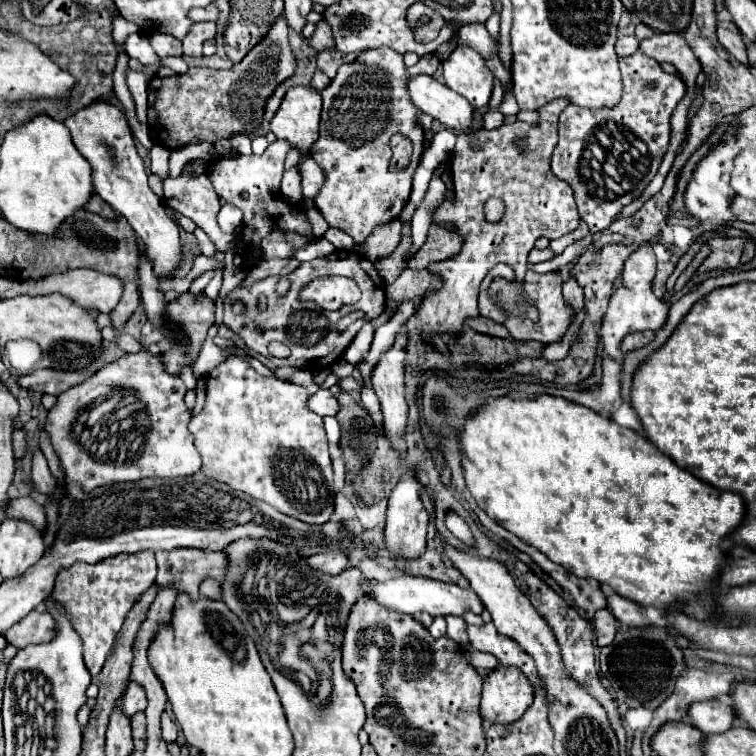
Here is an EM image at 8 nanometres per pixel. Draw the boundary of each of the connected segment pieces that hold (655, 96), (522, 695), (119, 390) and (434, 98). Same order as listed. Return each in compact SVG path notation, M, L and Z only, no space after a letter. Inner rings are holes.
M637 50L631 56L619 58L619 68L621 68L623 86L625 86L621 104L613 110L601 110L601 112L589 112L587 108L577 108L569 104L559 116L559 144L555 146L553 158L551 158L551 172L573 188L579 218L589 226L591 234L605 230L621 212L621 208L625 208L635 198L639 198L645 186L653 180L669 148L671 114L687 92L683 80L679 80L677 76L665 74L659 62L649 58L643 50Z
M503 668L489 672L483 684L481 696L481 716L483 720L509 724L525 714L525 710L533 704L533 686L527 676L515 668Z
M143 350L121 356L81 384L59 394L57 404L47 414L45 432L69 482L77 482L89 492L107 482L179 478L199 472L201 454L193 446L193 434L187 428L191 412L183 402L185 392L183 380L165 372L161 356ZM113 396L119 396L115 414L103 416L89 428L89 410Z
M421 74L409 78L409 92L413 104L421 112L433 116L449 130L465 134L473 132L473 106L445 84L439 84L433 76Z

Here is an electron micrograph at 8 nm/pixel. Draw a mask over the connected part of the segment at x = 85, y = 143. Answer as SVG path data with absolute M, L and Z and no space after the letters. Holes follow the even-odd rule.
M99 102L75 112L63 124L69 128L75 148L93 168L95 194L99 194L133 228L145 256L153 264L153 272L159 278L173 278L175 270L183 264L179 226L167 216L163 200L157 198L147 184L143 160L137 156L135 140L127 120L107 120L107 104ZM109 148L115 150L115 158L109 154Z

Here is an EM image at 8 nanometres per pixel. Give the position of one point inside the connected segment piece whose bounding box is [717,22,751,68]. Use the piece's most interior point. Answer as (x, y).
(728, 34)

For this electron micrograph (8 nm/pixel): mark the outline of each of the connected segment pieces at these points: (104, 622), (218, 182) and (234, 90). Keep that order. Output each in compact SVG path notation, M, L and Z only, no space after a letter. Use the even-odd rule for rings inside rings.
M139 552L137 556L117 556L115 560L103 560L101 564L73 564L57 576L51 598L63 606L65 616L71 620L75 632L83 640L83 658L91 676L97 676L103 662L121 630L129 610L141 598L145 590L155 584L157 562L153 552Z
M275 140L261 156L239 154L233 160L215 160L209 164L209 178L215 186L217 196L229 204L239 206L245 214L245 224L253 228L251 252L261 254L261 260L293 258L293 248L305 246L313 240L313 234L309 232L309 222L305 222L305 212L301 212L299 206L275 196L273 192L273 188L281 184L283 160L289 150L291 148L289 144L285 144L285 140ZM245 192L249 194L247 200L243 198Z
M279 16L261 42L231 70L189 68L179 76L157 76L157 80L149 80L147 124L153 144L177 150L197 142L213 144L235 134L253 136L261 128L267 98L295 72L295 56L289 46L287 30L289 26L285 18Z

